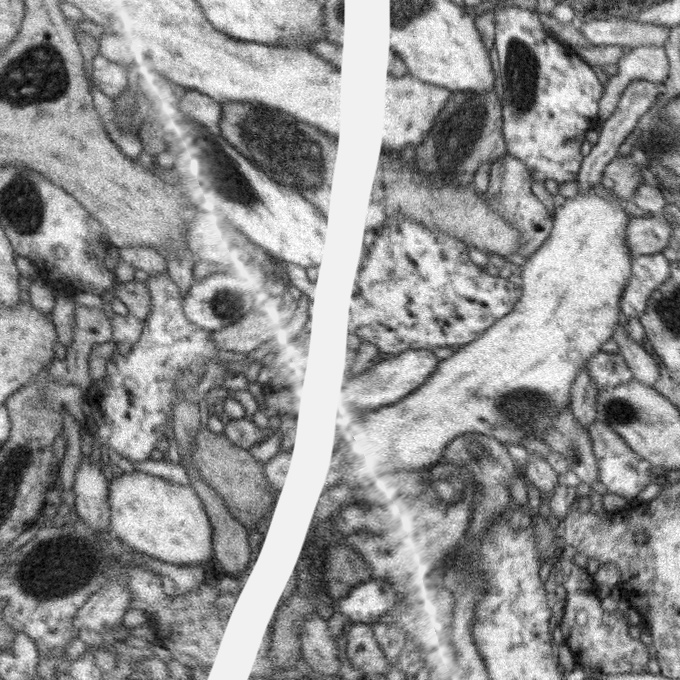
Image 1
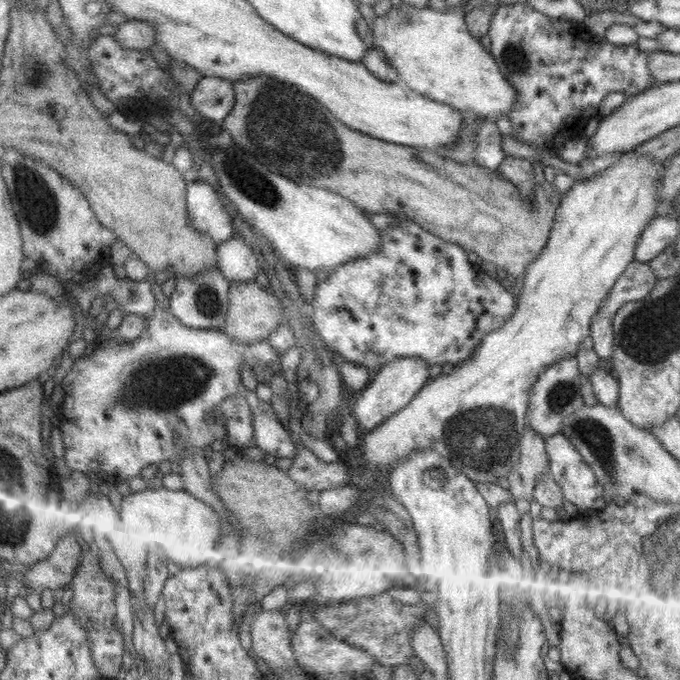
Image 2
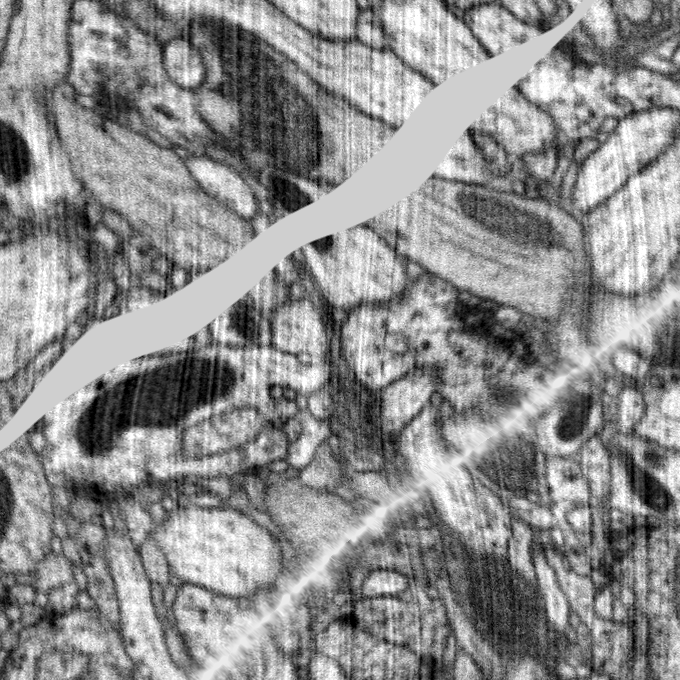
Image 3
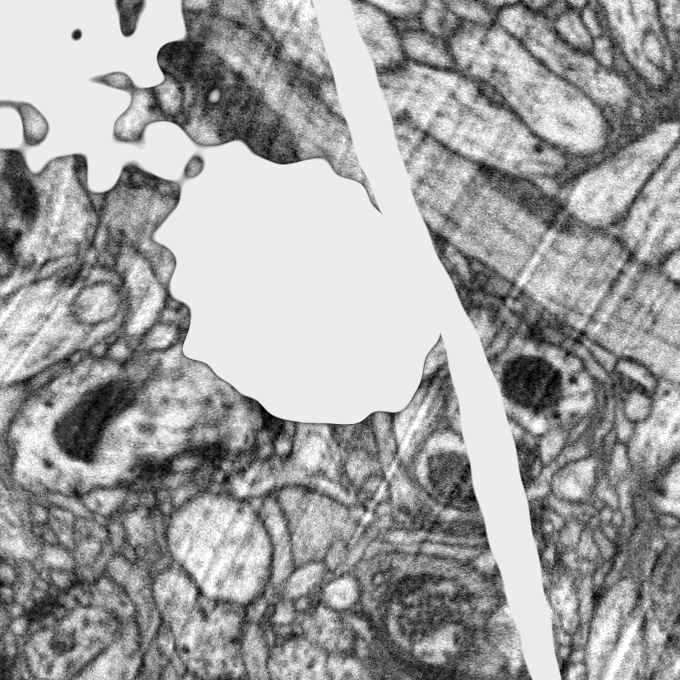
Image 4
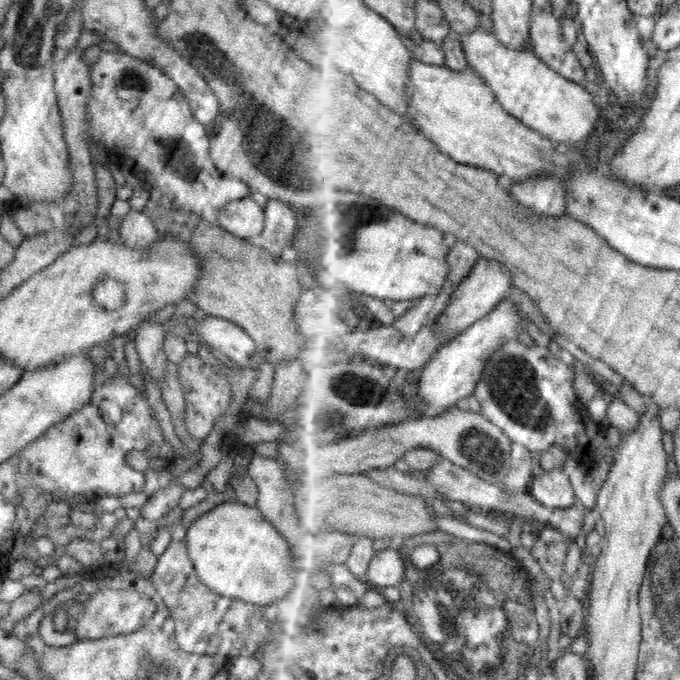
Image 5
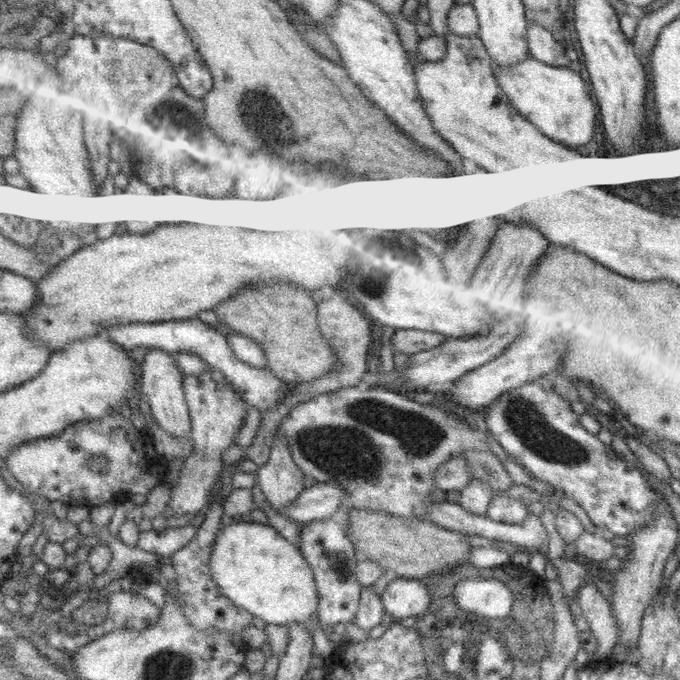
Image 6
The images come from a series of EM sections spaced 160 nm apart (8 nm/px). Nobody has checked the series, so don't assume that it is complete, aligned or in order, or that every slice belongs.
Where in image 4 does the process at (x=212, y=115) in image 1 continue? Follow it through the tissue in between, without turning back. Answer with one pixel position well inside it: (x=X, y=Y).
(x=170, y=91)

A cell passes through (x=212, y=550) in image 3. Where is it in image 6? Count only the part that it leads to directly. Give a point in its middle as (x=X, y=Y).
(x=257, y=569)

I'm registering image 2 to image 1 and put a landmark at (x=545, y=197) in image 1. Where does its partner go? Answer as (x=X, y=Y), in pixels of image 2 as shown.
(x=547, y=198)

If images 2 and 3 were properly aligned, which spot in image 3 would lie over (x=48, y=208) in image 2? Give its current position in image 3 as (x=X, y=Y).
(x=22, y=169)

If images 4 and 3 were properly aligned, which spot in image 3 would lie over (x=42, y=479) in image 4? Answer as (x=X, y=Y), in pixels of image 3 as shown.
(x=54, y=484)

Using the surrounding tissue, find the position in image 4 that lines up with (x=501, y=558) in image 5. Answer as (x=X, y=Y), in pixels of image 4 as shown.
(x=471, y=569)

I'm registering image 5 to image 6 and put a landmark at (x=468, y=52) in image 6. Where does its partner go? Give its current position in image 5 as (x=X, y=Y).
(x=479, y=59)

